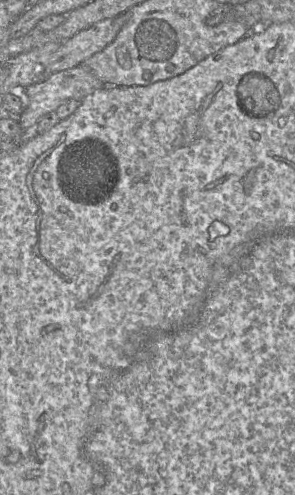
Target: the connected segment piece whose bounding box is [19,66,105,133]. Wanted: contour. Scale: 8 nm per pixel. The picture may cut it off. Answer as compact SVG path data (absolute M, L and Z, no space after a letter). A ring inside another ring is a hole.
M84 66L50 74L44 81L25 89L27 106L19 116L25 133L31 133L36 123L66 100L82 101L105 84Z

